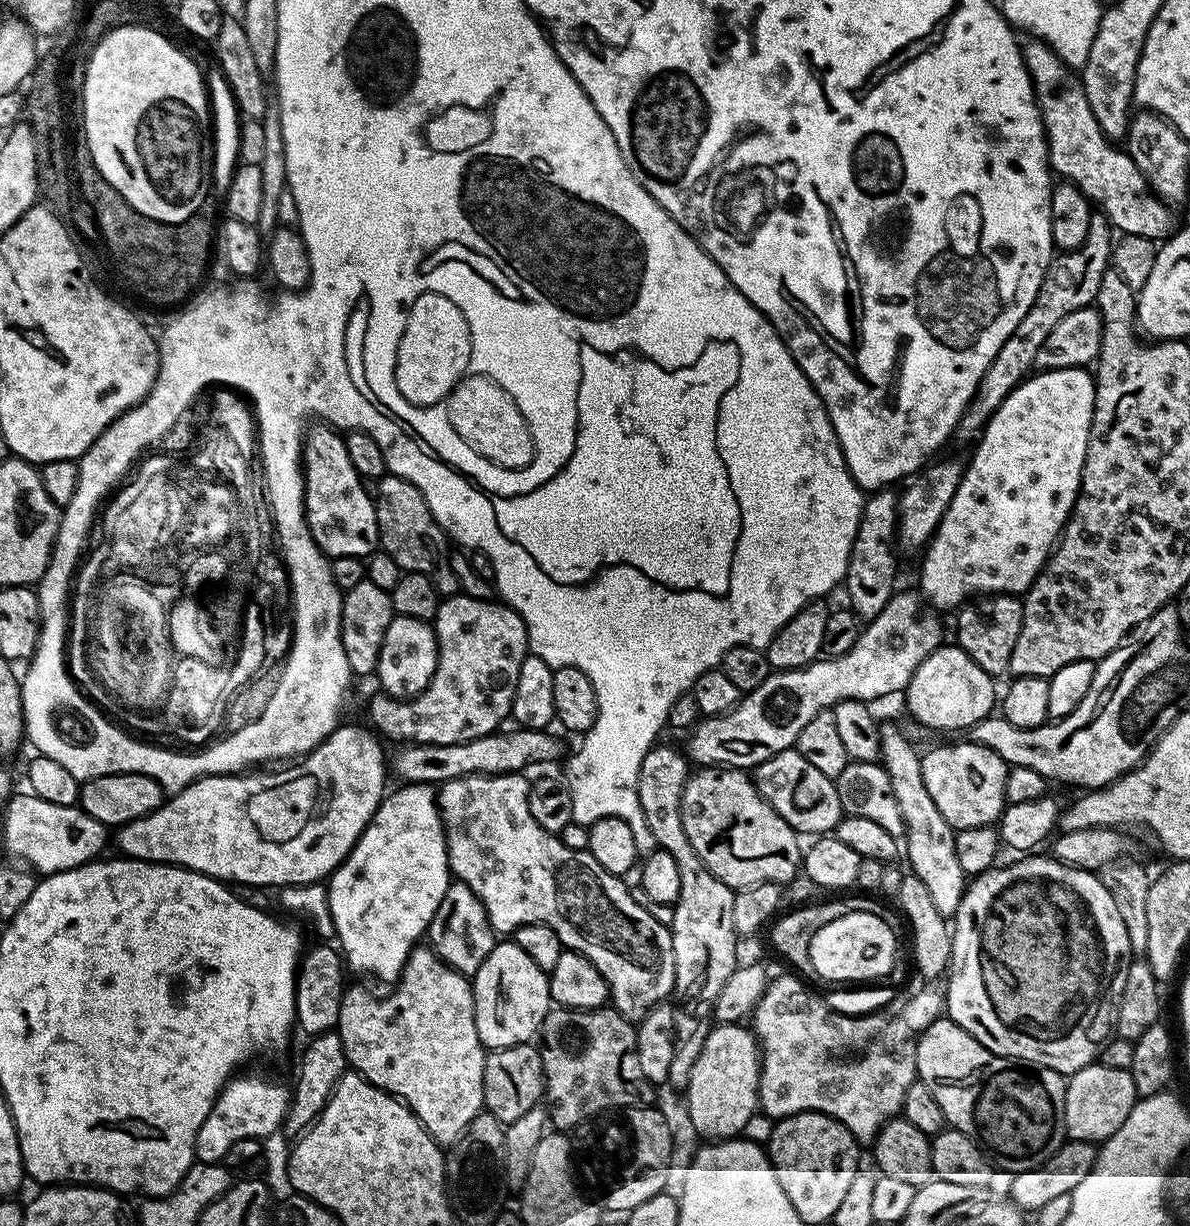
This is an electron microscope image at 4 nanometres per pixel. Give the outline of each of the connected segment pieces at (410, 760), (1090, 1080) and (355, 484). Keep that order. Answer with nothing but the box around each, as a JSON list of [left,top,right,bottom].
[[396,730,560,786],[1064,1062,1137,1145],[302,426,380,558]]

